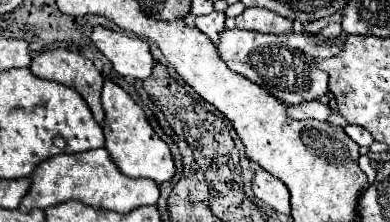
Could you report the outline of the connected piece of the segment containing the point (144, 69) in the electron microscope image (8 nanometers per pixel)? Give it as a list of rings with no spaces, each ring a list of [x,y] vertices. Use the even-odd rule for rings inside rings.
[[[98,26],[92,32],[92,42],[112,62],[114,70],[120,76],[146,80],[152,74],[154,58],[144,40],[134,38],[126,32],[114,32]]]

